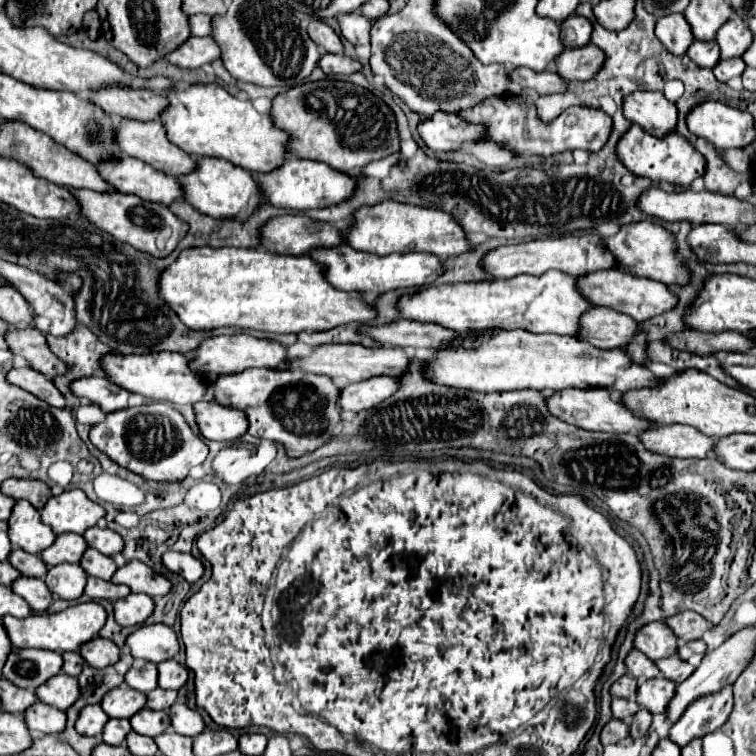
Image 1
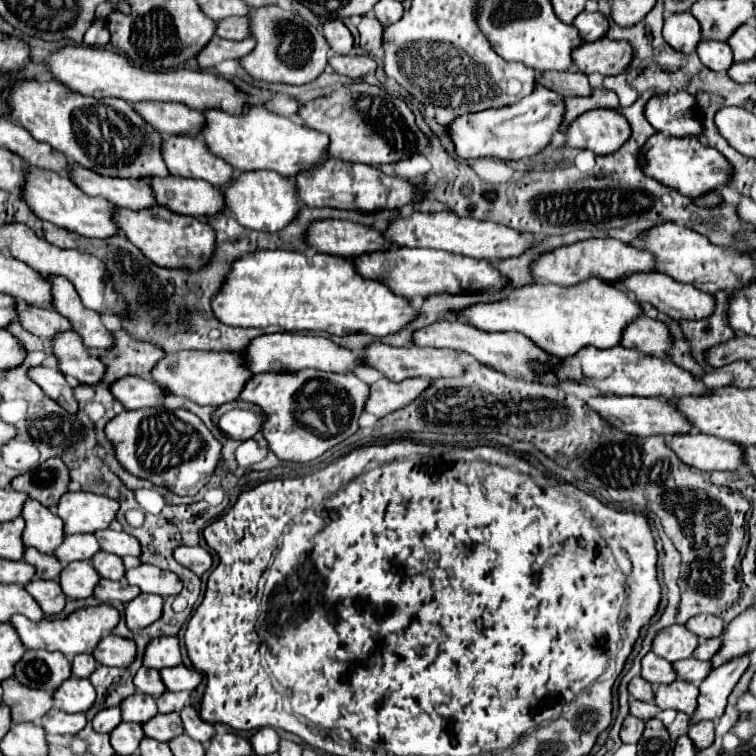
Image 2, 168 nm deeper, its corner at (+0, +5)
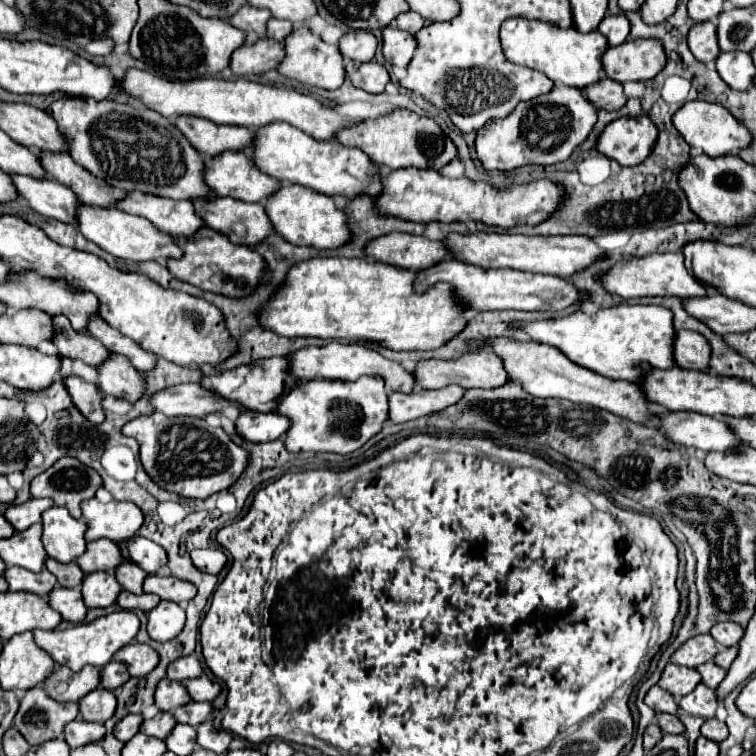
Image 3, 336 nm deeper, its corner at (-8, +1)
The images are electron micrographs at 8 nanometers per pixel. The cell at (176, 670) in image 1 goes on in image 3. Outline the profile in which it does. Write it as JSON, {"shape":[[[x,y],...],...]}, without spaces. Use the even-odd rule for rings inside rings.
{"shape":[[[200,676],[200,678],[192,678],[188,682],[182,682],[190,694],[192,700],[196,702],[212,702],[218,692],[220,692],[220,684],[216,684],[214,680],[210,680],[208,676]]]}

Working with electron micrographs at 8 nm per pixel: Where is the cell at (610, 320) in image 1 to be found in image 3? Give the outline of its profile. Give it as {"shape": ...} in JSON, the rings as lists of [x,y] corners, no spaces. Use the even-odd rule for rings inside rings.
{"shape":[[[678,330],[674,342],[674,362],[688,370],[708,370],[710,346],[706,338],[692,330]]]}

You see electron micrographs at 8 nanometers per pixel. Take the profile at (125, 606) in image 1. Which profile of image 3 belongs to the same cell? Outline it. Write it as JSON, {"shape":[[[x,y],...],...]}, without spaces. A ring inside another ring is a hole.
{"shape":[[[162,600],[146,616],[148,616],[148,624],[146,624],[148,636],[158,642],[176,638],[176,634],[180,634],[180,630],[184,628],[184,620],[186,620],[184,610],[176,602],[168,602],[168,600]]]}

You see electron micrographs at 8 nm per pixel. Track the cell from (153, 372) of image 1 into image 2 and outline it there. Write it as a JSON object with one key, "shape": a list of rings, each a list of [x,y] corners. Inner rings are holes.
{"shape":[[[178,352],[166,354],[164,362],[152,370],[152,378],[160,382],[160,386],[168,386],[172,394],[184,396],[200,406],[222,406],[226,402],[234,402],[240,398],[246,382],[254,374],[248,370],[242,354],[212,354],[212,352]]]}

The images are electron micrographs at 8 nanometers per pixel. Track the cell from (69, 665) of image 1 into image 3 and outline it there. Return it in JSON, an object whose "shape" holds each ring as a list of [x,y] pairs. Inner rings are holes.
{"shape":[[[108,662],[108,666],[100,668],[100,686],[106,690],[114,690],[128,680],[126,666],[122,662]]]}

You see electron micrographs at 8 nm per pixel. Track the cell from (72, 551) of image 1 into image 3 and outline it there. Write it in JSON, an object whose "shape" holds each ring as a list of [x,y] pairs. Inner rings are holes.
{"shape":[[[106,538],[88,542],[88,550],[84,550],[80,558],[76,558],[76,564],[84,572],[96,572],[96,570],[112,572],[120,562],[122,562],[122,554],[118,546]]]}

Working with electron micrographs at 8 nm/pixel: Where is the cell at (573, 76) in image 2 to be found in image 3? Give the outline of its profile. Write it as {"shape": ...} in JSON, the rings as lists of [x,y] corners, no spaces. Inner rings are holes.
{"shape":[[[602,78],[602,82],[596,82],[596,86],[588,86],[584,94],[600,110],[618,110],[626,102],[622,84],[610,78]]]}

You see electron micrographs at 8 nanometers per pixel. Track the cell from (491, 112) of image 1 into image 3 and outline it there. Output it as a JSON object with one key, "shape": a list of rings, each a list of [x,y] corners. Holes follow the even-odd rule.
{"shape":[[[648,116],[618,118],[596,138],[596,150],[622,166],[644,162],[656,142],[658,130]]]}

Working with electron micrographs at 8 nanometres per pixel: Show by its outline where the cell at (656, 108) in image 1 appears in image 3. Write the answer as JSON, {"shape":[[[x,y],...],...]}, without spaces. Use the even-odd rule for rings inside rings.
{"shape":[[[692,100],[686,102],[674,116],[672,122],[676,124],[676,130],[680,136],[688,142],[692,148],[692,154],[708,154],[708,156],[722,156],[722,154],[736,154],[740,148],[750,144],[750,132],[732,118],[732,114],[714,102],[704,100]]]}

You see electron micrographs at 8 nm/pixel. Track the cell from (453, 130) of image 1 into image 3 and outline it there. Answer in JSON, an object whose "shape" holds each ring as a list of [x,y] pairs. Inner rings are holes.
{"shape":[[[556,86],[548,94],[542,94],[528,102],[520,102],[520,106],[516,106],[516,110],[506,118],[486,122],[486,126],[476,132],[476,156],[482,162],[484,170],[504,170],[504,172],[528,164],[546,166],[564,162],[570,158],[574,146],[586,140],[594,124],[596,124],[596,108],[584,98],[582,90]],[[548,136],[552,136],[552,146],[540,148],[540,142],[546,140]]]}

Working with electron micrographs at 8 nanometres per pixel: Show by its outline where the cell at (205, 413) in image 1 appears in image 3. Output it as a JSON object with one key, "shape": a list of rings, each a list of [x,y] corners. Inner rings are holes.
{"shape":[[[242,410],[236,420],[238,434],[248,442],[270,442],[280,438],[288,430],[288,418],[276,412],[256,412],[256,410]]]}

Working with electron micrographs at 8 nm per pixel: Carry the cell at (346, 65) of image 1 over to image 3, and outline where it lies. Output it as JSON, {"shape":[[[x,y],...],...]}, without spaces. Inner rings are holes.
{"shape":[[[374,60],[372,62],[364,62],[364,64],[352,64],[352,62],[348,62],[346,64],[346,78],[354,86],[358,86],[358,88],[362,88],[366,92],[372,92],[372,94],[382,92],[384,86],[390,80],[388,70],[382,64],[374,62]]]}

